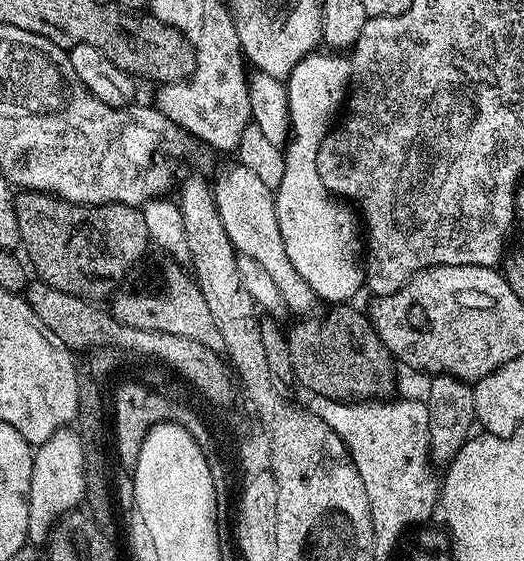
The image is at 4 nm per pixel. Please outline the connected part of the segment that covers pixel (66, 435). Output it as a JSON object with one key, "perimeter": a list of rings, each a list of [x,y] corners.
{"perimeter":[[[62,428],[59,429],[57,434],[53,436],[53,438],[47,439],[43,444],[38,445],[38,448],[34,451],[34,464],[33,470],[30,471],[30,488],[29,488],[29,498],[27,499],[27,505],[29,506],[29,526],[27,527],[28,539],[34,543],[39,542],[39,544],[44,543],[46,541],[47,536],[50,535],[51,529],[54,527],[55,521],[62,517],[67,512],[74,511],[80,504],[78,504],[81,500],[84,501],[86,497],[88,486],[86,484],[85,478],[85,458],[84,458],[84,450],[82,448],[82,442],[79,438],[78,433],[71,428]]]}

